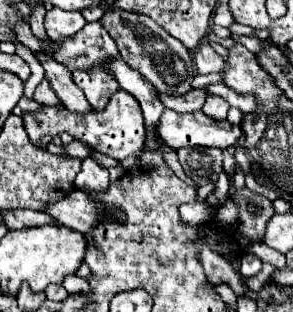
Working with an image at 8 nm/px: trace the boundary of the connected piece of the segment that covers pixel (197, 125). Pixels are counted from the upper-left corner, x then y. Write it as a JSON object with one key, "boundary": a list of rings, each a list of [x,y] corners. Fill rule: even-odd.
{"boundary":[[[163,110],[155,136],[173,150],[181,146],[211,146],[225,150],[239,142],[241,128],[229,124],[227,120],[213,120],[201,110],[191,114]]]}

